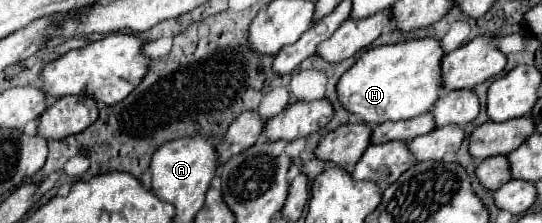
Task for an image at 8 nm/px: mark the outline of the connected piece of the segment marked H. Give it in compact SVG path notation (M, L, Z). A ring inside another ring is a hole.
M434 38L408 40L400 44L388 44L366 50L356 64L344 72L336 84L340 104L368 126L378 126L386 120L408 120L430 112L434 106L442 80L440 58L444 50ZM378 116L378 118L376 118Z

